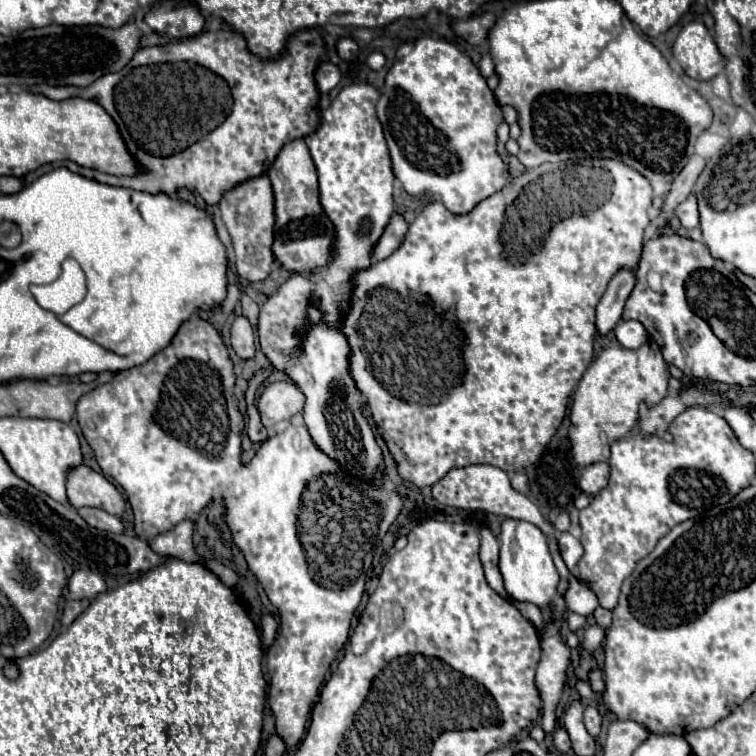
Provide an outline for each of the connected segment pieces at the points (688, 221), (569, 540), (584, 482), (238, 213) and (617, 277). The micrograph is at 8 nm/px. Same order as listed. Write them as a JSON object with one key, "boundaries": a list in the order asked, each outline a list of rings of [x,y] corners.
{"boundaries":[[[[690,194],[678,208],[676,208],[676,216],[680,218],[684,228],[696,228],[700,224],[698,220],[698,206],[696,206],[696,196]]],[[[564,532],[564,534],[560,534],[560,538],[558,538],[558,546],[560,546],[560,554],[562,554],[562,558],[564,558],[568,570],[574,572],[574,568],[576,568],[580,556],[582,556],[582,552],[584,552],[580,540],[574,538],[572,534]]],[[[594,462],[590,466],[586,466],[580,474],[580,488],[594,496],[596,492],[600,492],[602,488],[606,488],[608,484],[608,476],[610,476],[610,468],[606,462]]],[[[260,174],[256,178],[250,178],[232,190],[222,194],[220,200],[220,210],[222,210],[222,220],[232,236],[232,246],[236,252],[236,270],[240,278],[248,282],[260,282],[266,280],[272,272],[274,264],[274,252],[272,252],[272,242],[274,242],[274,192],[272,192],[272,182],[268,174]]],[[[620,268],[612,276],[612,280],[608,282],[608,288],[596,308],[596,328],[600,334],[610,332],[620,322],[624,304],[626,304],[628,296],[632,294],[634,286],[636,286],[636,272],[630,268]]]]}

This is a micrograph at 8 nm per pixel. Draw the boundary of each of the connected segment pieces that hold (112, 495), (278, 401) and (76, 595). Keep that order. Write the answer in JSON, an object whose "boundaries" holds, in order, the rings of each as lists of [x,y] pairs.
{"boundaries":[[[[82,464],[68,472],[66,494],[70,506],[74,508],[92,506],[106,510],[114,516],[120,516],[124,512],[124,500],[114,488],[114,484],[110,484],[102,474]]],[[[274,382],[266,386],[258,400],[258,410],[266,428],[272,428],[282,420],[290,420],[296,412],[302,410],[302,406],[304,394],[290,382]]],[[[76,570],[72,578],[68,580],[68,590],[70,590],[72,600],[82,600],[82,598],[92,600],[100,592],[106,592],[106,584],[102,576],[90,570]]]]}

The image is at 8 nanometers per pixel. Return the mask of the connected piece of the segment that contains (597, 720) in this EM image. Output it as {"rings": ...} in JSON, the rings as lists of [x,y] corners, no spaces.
{"rings":[[[594,704],[586,706],[586,710],[584,710],[584,724],[586,724],[586,730],[590,732],[590,736],[598,736],[600,734],[602,716],[600,716],[600,712],[598,712],[598,708]]]}

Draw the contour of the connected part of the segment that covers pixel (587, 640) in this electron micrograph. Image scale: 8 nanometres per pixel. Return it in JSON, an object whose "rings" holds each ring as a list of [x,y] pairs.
{"rings":[[[598,624],[594,626],[588,626],[586,632],[584,632],[584,640],[582,640],[582,648],[588,650],[588,652],[594,652],[602,646],[604,642],[604,630],[598,628]]]}

